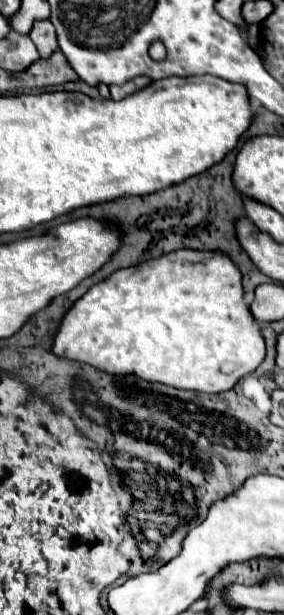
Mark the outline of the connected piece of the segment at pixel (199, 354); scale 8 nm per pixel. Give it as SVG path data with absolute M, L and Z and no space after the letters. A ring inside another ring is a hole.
M175 251L175 253L169 253L169 255L163 255L159 259L151 259L151 261L145 261L141 265L135 265L135 267L127 267L127 269L119 269L115 271L111 277L107 277L103 283L97 283L93 285L81 299L77 299L73 303L73 307L65 313L61 325L59 325L59 331L53 339L53 345L51 345L51 351L61 357L61 359L67 359L67 361L77 361L77 363L87 363L91 367L97 367L99 371L103 373L109 373L109 375L117 375L117 377L123 377L123 375L135 375L143 381L149 381L149 383L163 383L163 385L169 385L169 387L175 387L175 389L189 389L189 391L201 391L201 393L223 393L223 391L229 391L241 377L253 373L259 363L263 361L265 357L265 341L261 337L261 331L259 327L255 325L251 313L249 313L249 307L243 303L243 287L241 287L241 273L239 269L235 267L235 263L221 255L221 253L209 253L209 251ZM181 255L213 255L209 257L205 263L187 263L181 259Z

